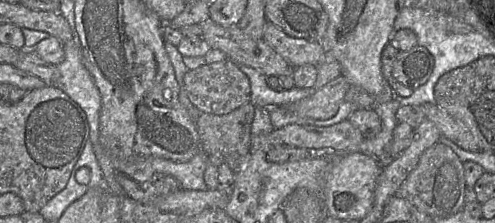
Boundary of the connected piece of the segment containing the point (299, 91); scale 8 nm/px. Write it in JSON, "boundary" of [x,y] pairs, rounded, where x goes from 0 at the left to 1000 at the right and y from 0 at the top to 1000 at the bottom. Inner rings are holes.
{"boundary":[[[481,291],[505,363],[507,448],[515,480],[580,475],[636,417],[634,390],[572,399],[556,408],[539,377],[539,341],[527,318],[499,291]]]}

